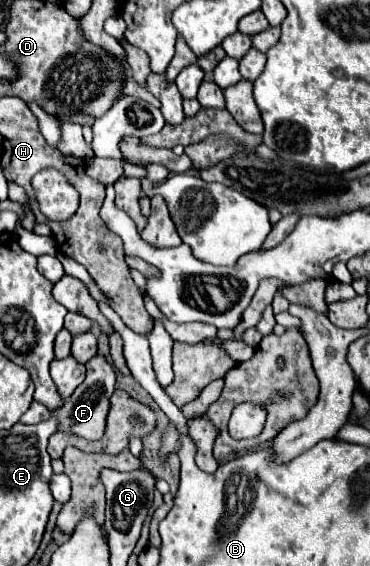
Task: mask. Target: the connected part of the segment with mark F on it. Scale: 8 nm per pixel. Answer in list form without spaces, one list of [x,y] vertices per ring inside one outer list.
[[[103,356],[91,358],[85,366],[87,366],[87,376],[85,376],[83,384],[77,386],[77,390],[69,398],[63,400],[61,410],[57,408],[57,410],[49,412],[49,408],[45,408],[45,404],[39,404],[37,400],[33,400],[29,410],[21,416],[19,422],[39,424],[39,422],[55,416],[59,420],[59,426],[57,426],[59,432],[69,432],[69,434],[81,436],[85,440],[99,440],[105,434],[105,420],[109,414],[109,396],[115,390],[115,370],[111,364],[107,364],[107,360]]]

